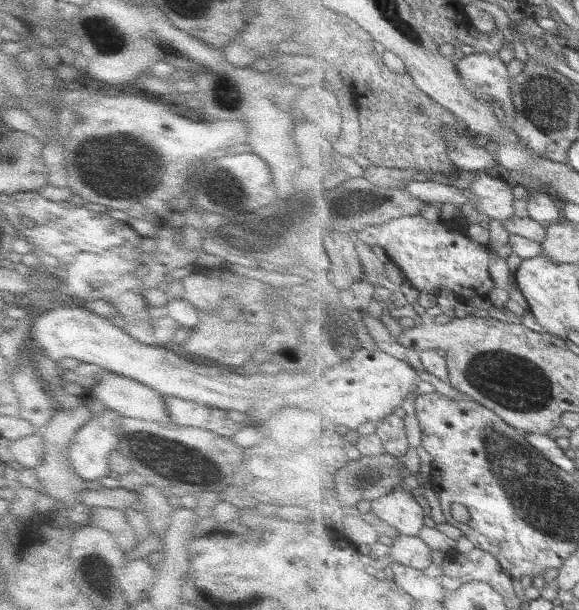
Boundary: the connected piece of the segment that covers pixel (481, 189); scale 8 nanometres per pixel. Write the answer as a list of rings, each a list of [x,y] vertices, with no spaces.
[[[480,170],[478,176],[468,187],[478,197],[477,209],[480,215],[502,222],[512,220],[516,194],[508,186],[502,172]]]

